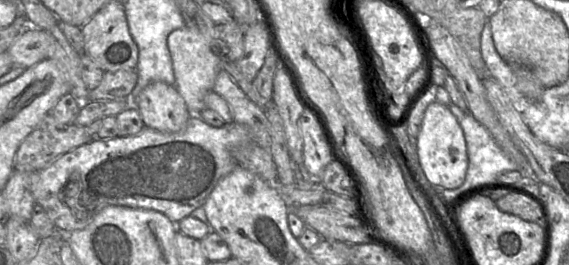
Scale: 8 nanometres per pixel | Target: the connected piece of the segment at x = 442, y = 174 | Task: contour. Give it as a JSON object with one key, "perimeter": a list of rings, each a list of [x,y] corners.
{"perimeter":[[[432,102],[426,107],[417,135],[417,151],[424,175],[433,186],[455,189],[463,184],[468,168],[466,142],[463,130],[448,106]]]}

